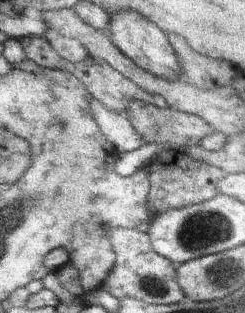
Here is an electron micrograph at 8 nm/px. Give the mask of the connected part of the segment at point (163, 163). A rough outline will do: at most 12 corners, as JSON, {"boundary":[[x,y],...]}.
{"boundary":[[178,150],[141,167],[150,217],[219,194],[225,170]]}

